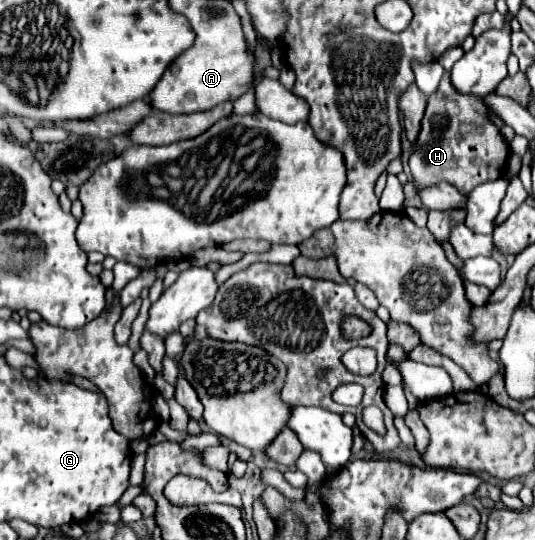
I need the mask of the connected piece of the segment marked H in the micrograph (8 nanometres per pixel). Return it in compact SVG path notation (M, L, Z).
M444 74L438 90L428 98L420 134L408 160L414 186L422 190L438 182L450 182L460 192L470 194L478 184L498 180L504 174L508 156L510 146L488 116L484 116L484 102L456 92L448 82L448 74Z

